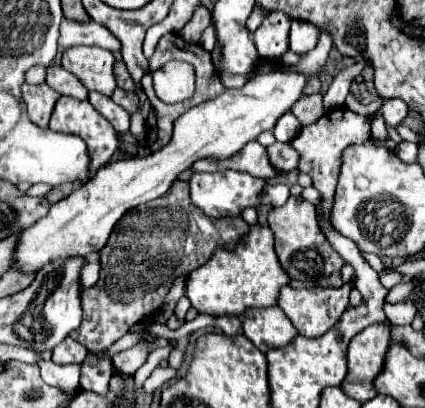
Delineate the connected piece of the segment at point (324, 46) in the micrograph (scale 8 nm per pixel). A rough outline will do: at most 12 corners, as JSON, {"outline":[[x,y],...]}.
{"outline":[[319,29],[319,43],[295,65],[309,75],[305,95],[319,91],[319,73],[333,47]]}

